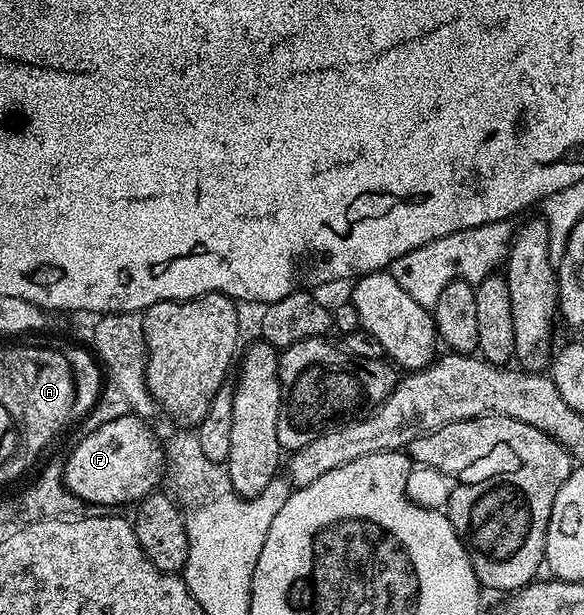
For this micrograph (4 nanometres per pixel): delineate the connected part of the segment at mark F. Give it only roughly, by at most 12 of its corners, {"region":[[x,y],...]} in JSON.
{"region":[[151,423],[84,434],[64,485],[88,504],[135,505],[166,476]]}

